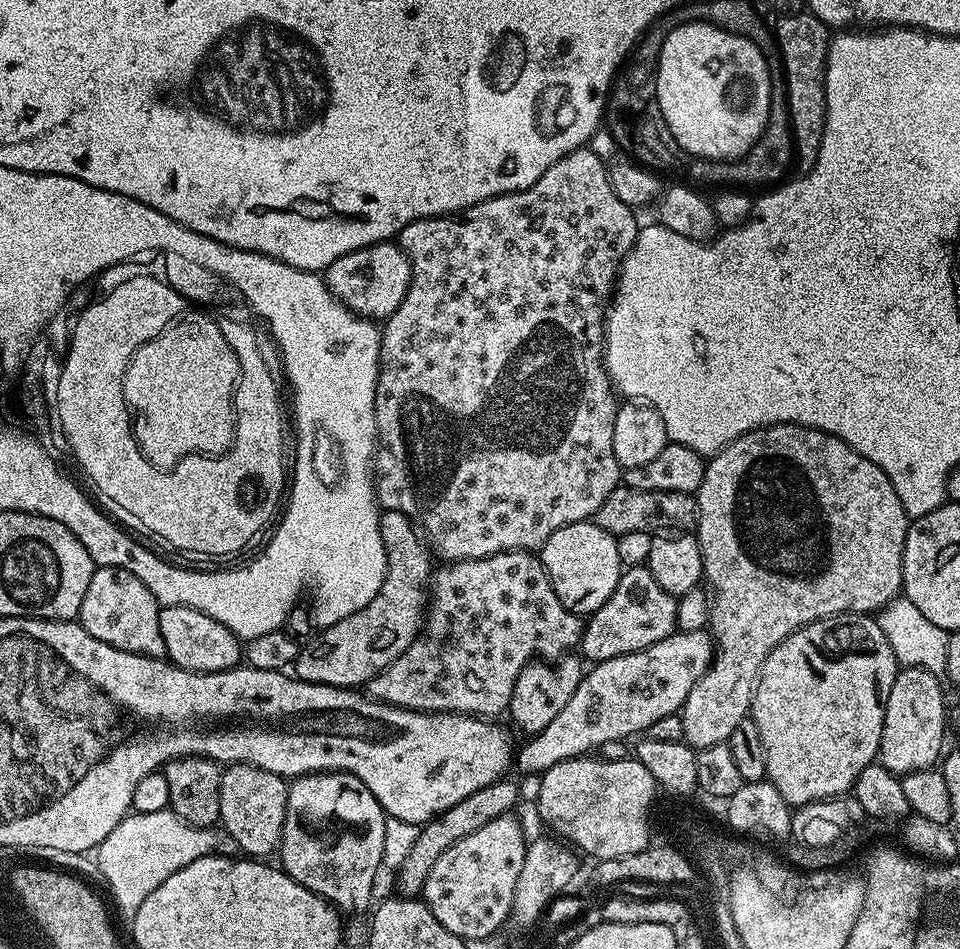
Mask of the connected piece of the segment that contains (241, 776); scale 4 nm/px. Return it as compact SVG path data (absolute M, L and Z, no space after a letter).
M230 764L221 771L220 774L220 819L223 831L230 838L234 838L237 849L248 858L268 858L268 855L275 853L280 847L280 839L284 830L284 819L286 818L286 798L288 797L289 781L278 774L270 774L270 770L262 770L253 764Z

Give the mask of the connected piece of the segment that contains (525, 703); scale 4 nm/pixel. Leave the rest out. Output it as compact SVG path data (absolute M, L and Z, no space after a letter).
M576 654L561 656L555 662L539 658L531 660L522 670L522 674L518 674L518 682L514 682L514 694L506 709L507 715L512 715L513 722L522 731L528 732L526 734L543 732L573 697L585 673L585 661Z

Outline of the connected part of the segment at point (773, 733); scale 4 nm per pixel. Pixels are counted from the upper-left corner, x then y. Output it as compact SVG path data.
M846 612L842 616L831 616L825 620L816 620L813 624L802 626L794 634L787 636L766 658L756 683L756 693L752 696L750 715L758 726L758 734L762 737L762 746L766 749L766 779L782 794L782 798L790 806L813 804L816 800L828 800L831 796L842 796L851 793L856 784L858 774L866 770L879 757L882 742L882 726L884 725L884 703L890 698L890 686L894 686L894 678L898 671L898 663L886 635L879 628L879 622L871 615L862 612Z

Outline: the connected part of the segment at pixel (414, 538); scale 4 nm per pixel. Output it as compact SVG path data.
M398 510L381 511L380 529L386 550L386 578L378 594L362 610L350 614L350 618L342 618L342 622L323 629L324 640L313 638L299 649L299 656L294 663L295 679L311 684L329 684L335 688L355 689L357 686L367 685L370 678L392 665L420 633L422 613L426 608L426 593L429 591L430 577L434 571L429 545L422 539L412 519Z

